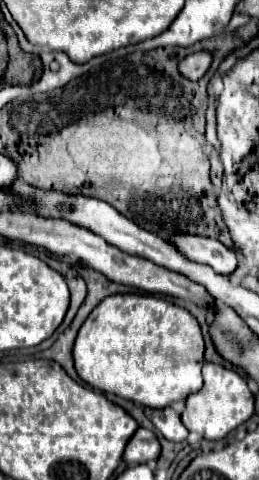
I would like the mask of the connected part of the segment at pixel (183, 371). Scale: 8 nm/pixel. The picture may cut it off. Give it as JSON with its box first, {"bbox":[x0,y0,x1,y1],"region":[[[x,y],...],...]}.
{"bbox":[74,293,204,407],"region":[[[124,293],[104,299],[92,315],[84,321],[74,343],[74,365],[78,375],[92,387],[114,393],[118,397],[138,401],[146,407],[166,407],[158,403],[174,403],[186,399],[190,393],[202,389],[202,363],[204,363],[204,335],[196,317],[186,309],[152,295]]]}

